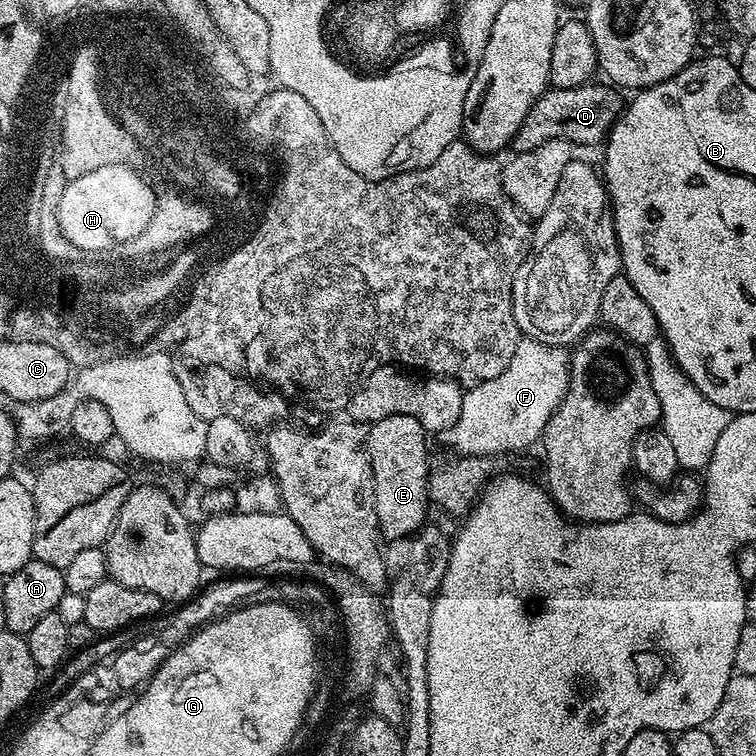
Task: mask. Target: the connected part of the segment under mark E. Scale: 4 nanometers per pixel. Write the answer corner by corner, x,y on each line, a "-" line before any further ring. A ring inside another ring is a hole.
406,414
383,416
368,429
368,457
374,478
374,506
385,541
411,536
425,527
428,499
428,440
420,419

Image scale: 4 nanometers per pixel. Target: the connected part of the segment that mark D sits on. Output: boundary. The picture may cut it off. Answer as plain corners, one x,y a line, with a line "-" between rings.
589,82
577,88
549,87
538,98
538,102
530,106
530,114
522,118
522,126
518,126
518,134
514,134
512,139
511,151
535,150
537,146
542,146
542,142
551,140
569,140
573,146
599,145
616,125
616,119
622,111
622,100
620,104
621,93
615,87
596,83

